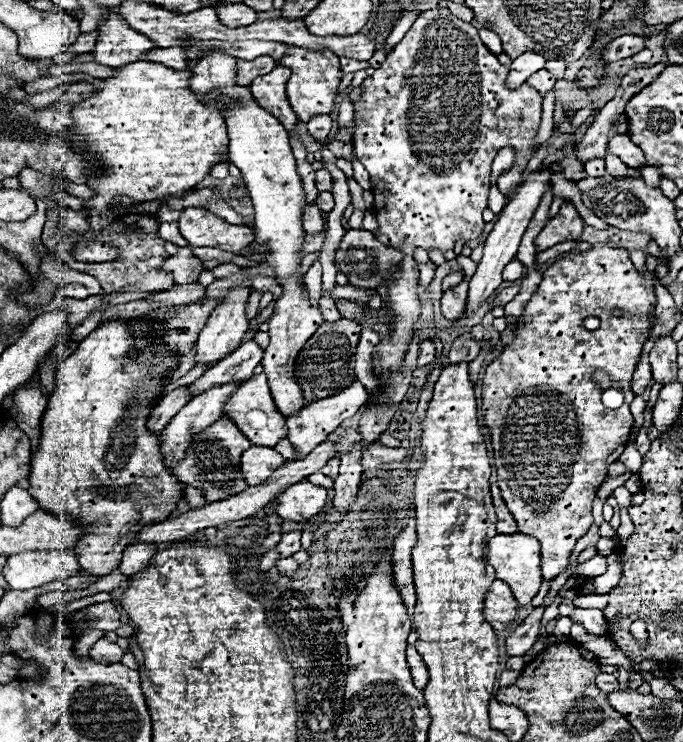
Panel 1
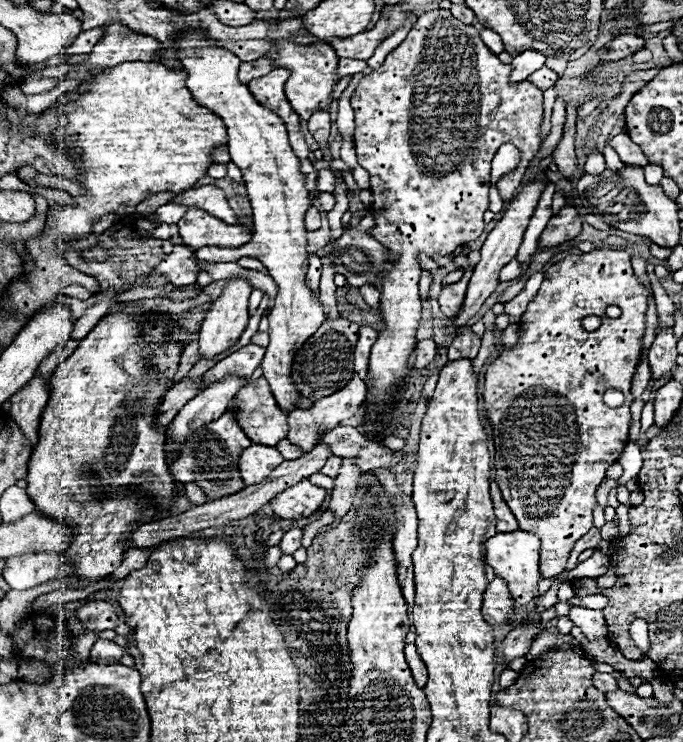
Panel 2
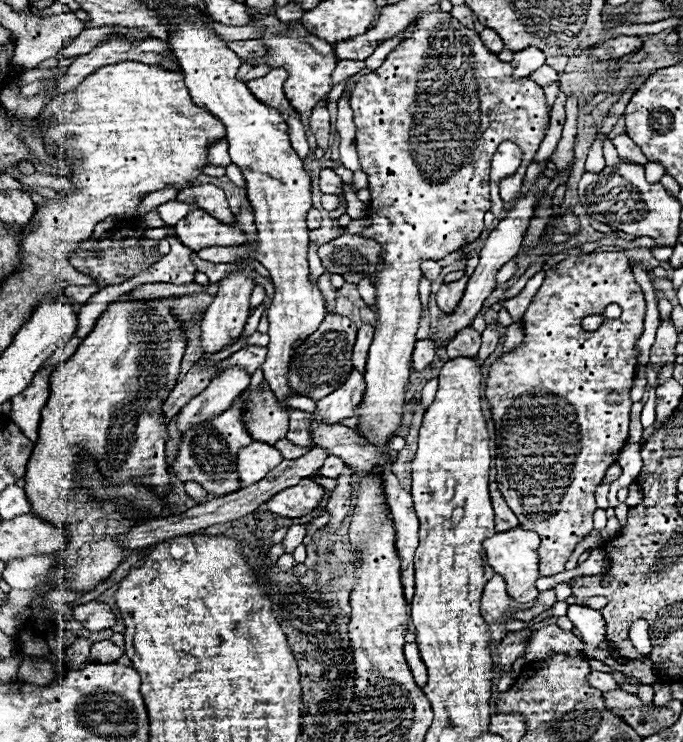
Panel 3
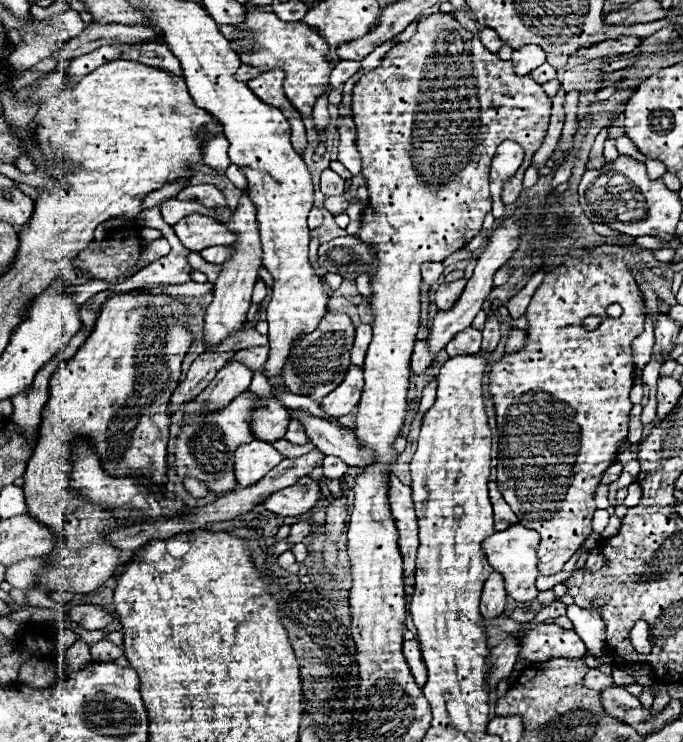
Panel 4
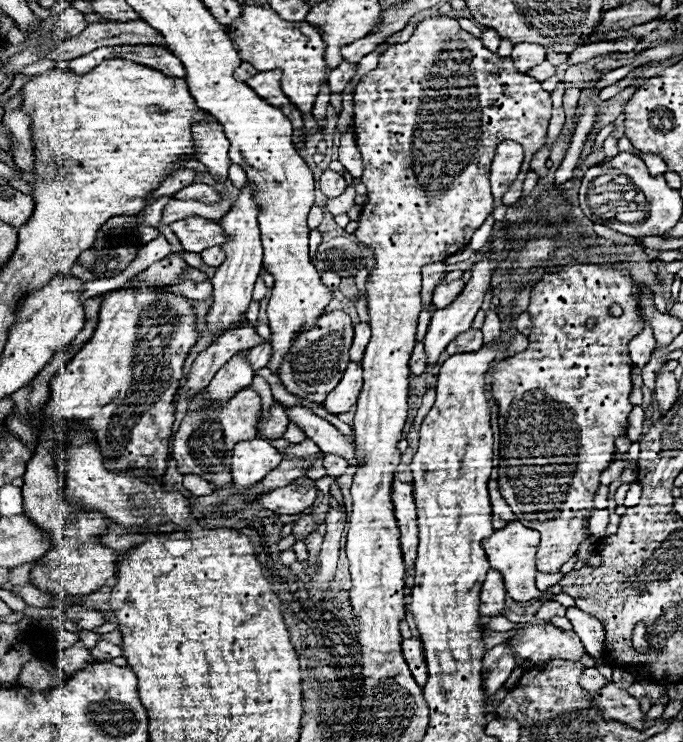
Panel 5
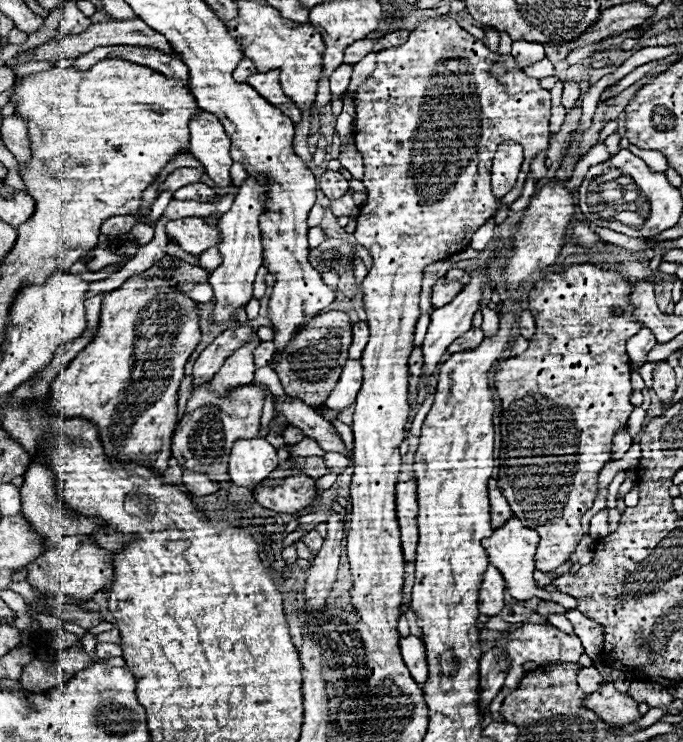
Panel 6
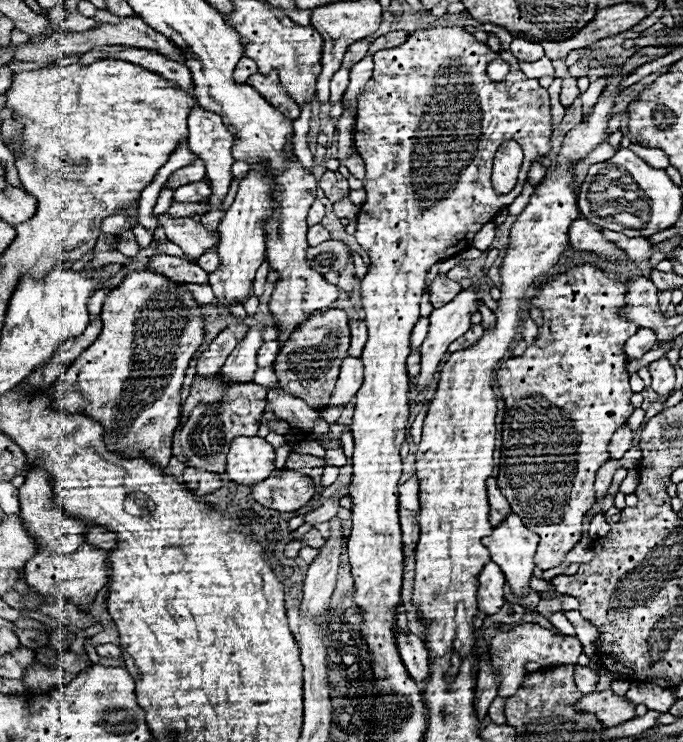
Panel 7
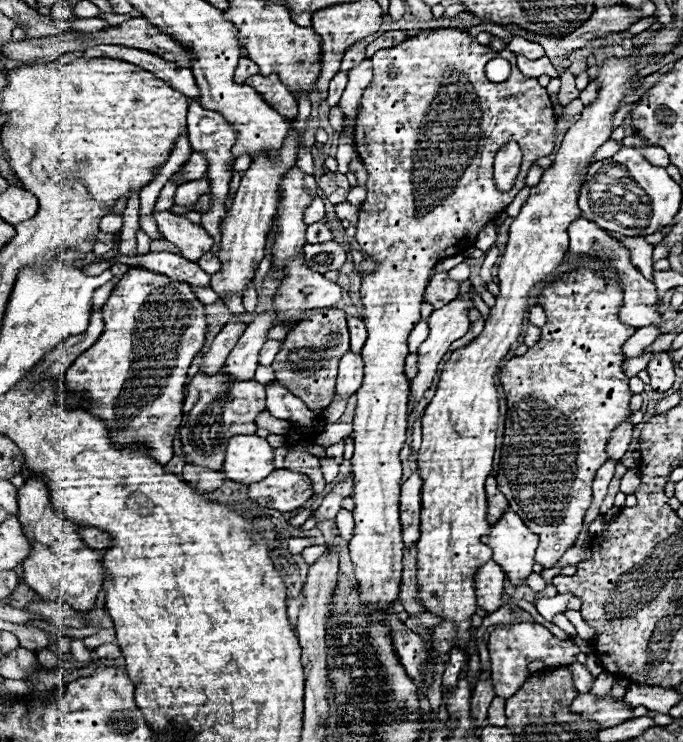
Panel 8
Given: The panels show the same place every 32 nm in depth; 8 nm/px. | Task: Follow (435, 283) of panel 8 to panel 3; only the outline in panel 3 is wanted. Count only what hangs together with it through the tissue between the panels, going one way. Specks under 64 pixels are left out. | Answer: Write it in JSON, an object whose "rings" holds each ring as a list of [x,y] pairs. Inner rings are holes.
{"rings":[[[464,276],[460,280],[456,280],[456,282],[440,286],[440,290],[436,294],[436,304],[438,304],[438,308],[442,312],[450,312],[450,310],[454,310],[454,306],[458,306],[458,300],[462,298],[468,280],[469,277]]]}

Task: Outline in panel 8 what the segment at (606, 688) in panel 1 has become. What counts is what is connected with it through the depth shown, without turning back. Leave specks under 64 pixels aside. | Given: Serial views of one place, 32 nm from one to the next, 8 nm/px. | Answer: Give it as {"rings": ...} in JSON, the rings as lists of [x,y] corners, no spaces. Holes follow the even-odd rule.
{"rings":[[[574,662],[574,664],[566,666],[566,668],[572,672],[572,684],[574,684],[574,688],[576,688],[580,694],[590,692],[590,684],[592,684],[594,676],[590,676],[590,672],[588,672],[580,662]]]}

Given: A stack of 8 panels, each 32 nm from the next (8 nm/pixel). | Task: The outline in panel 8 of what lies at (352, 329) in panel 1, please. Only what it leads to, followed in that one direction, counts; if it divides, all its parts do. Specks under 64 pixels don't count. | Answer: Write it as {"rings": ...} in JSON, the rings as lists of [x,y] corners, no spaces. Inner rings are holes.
{"rings":[[[326,308],[320,314],[300,320],[288,332],[282,350],[274,358],[276,380],[282,382],[294,396],[298,396],[312,412],[316,422],[322,420],[324,410],[336,394],[336,374],[342,354],[348,350],[348,326],[346,312],[340,308]]]}

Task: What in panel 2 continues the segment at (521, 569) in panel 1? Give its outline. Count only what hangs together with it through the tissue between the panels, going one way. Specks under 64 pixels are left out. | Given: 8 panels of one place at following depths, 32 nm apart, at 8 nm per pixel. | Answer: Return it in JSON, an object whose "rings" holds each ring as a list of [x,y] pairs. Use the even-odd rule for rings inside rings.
{"rings":[[[514,530],[514,532],[500,532],[484,542],[486,548],[486,562],[496,570],[500,578],[508,582],[508,590],[512,598],[520,604],[528,604],[538,596],[538,550],[540,550],[540,538],[524,532],[524,530]]]}

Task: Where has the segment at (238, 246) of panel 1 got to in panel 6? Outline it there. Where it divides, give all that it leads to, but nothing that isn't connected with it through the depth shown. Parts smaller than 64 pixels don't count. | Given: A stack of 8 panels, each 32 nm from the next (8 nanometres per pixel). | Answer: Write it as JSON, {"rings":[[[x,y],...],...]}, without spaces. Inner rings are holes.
{"rings":[[[180,218],[168,220],[166,232],[170,240],[174,240],[184,252],[200,256],[204,250],[216,246],[222,238],[218,228],[212,228],[202,222],[202,218]]]}

